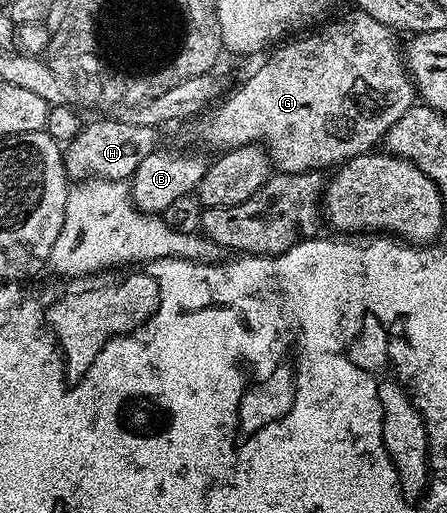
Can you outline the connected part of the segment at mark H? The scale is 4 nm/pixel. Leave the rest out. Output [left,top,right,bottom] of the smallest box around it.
[64,116,158,182]

